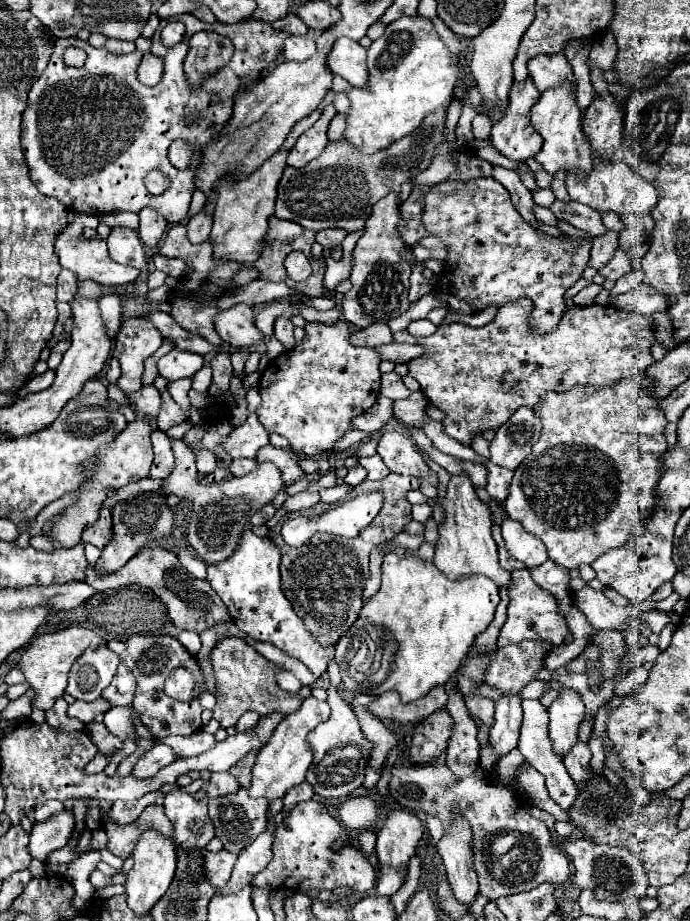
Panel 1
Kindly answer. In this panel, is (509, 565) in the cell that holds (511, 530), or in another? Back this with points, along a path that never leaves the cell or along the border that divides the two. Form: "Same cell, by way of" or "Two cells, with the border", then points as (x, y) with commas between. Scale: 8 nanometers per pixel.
Two cells, with the border (501, 525), (501, 534), (504, 538), (508, 551), (516, 559), (518, 559), (518, 561), (521, 561), (525, 565), (525, 568)

